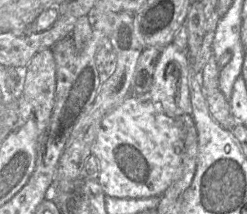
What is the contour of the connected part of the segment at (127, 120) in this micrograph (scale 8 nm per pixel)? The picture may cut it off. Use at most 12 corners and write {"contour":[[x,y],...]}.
{"contour":[[149,93],[102,120],[91,153],[117,198],[161,196],[185,142]]}

